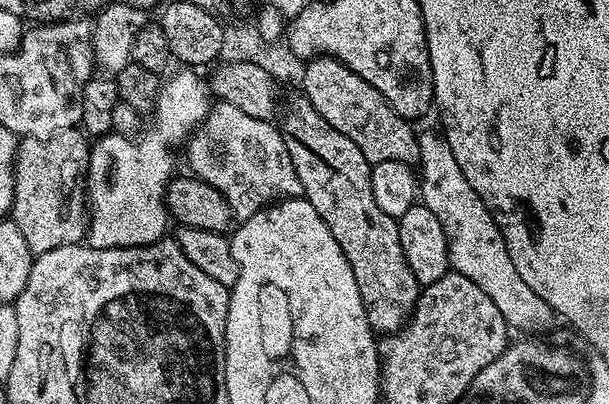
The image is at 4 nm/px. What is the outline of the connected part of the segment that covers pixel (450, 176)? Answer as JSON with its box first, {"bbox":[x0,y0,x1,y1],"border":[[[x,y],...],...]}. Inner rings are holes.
{"bbox":[417,130,556,334],"border":[[[424,130],[418,132],[418,162],[417,167],[420,169],[420,200],[421,203],[428,206],[428,210],[432,210],[432,214],[436,214],[436,218],[440,218],[440,226],[444,226],[444,234],[448,238],[448,254],[450,255],[450,267],[455,272],[459,272],[464,278],[470,279],[472,282],[476,282],[476,286],[480,286],[480,290],[484,290],[484,294],[488,294],[488,298],[492,298],[492,302],[496,302],[496,310],[500,310],[500,314],[504,314],[507,325],[511,329],[524,328],[525,333],[528,334],[542,334],[546,327],[549,326],[553,320],[556,320],[556,313],[548,306],[548,302],[544,302],[544,298],[540,298],[536,294],[536,290],[531,290],[528,287],[528,282],[524,282],[524,278],[520,278],[520,274],[516,274],[516,266],[512,266],[512,258],[508,258],[508,250],[506,249],[506,243],[504,238],[500,234],[500,230],[496,226],[493,215],[489,208],[486,207],[486,203],[479,198],[472,190],[472,186],[468,186],[468,178],[464,178],[464,170],[460,170],[460,162],[456,162],[456,154],[452,154],[452,146],[448,146],[445,135],[441,131],[435,130],[435,132],[424,132]]]}

